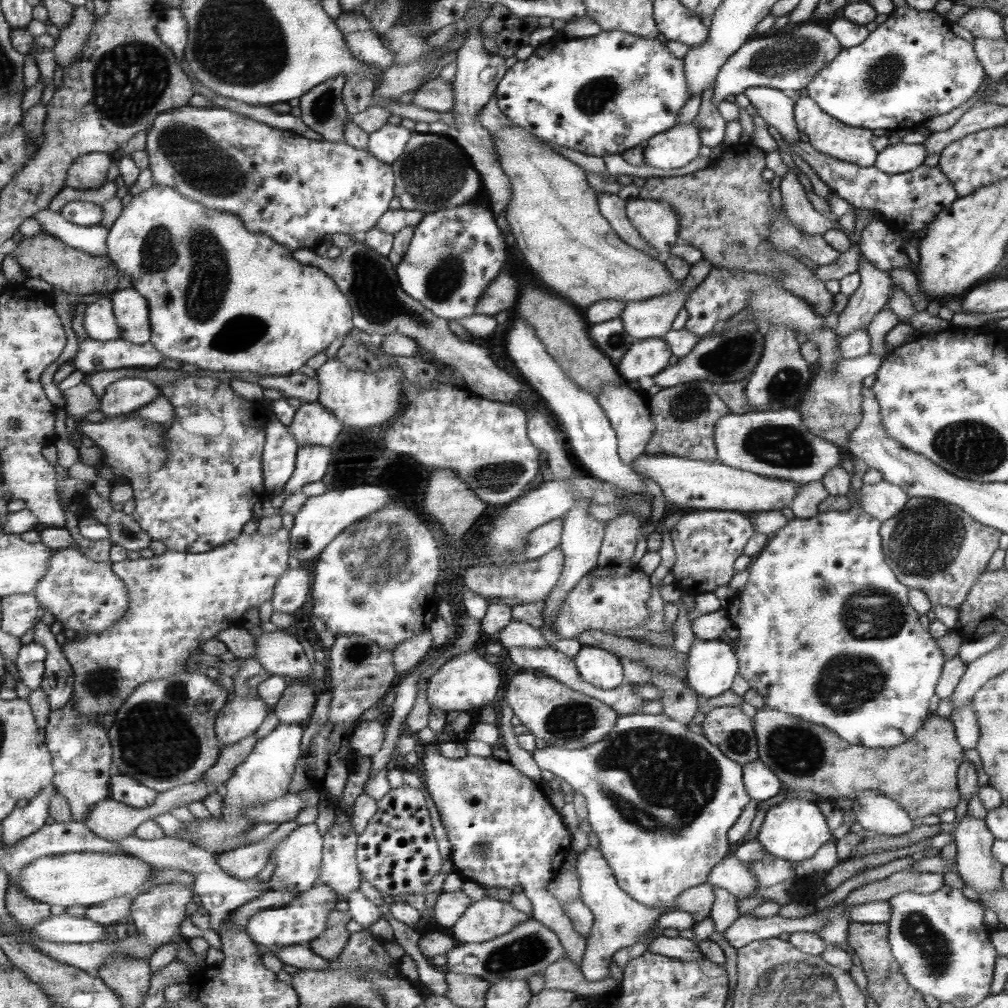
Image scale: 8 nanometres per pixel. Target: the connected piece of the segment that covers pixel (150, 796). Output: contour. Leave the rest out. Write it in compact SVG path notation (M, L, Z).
M114 769L112 771L110 789L112 790L112 799L123 802L131 808L145 808L151 806L157 797L157 793L151 788L141 785L140 782Z

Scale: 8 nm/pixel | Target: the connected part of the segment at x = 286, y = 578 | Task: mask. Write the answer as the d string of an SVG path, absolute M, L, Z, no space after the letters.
M300 566L288 568L277 580L270 603L273 612L291 614L299 608L309 594L309 576Z

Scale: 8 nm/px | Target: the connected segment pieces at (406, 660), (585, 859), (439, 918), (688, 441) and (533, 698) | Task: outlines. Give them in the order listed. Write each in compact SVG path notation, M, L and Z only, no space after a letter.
M428 632L410 636L395 647L392 652L394 669L399 679L419 666L423 658L433 649Z
M587 847L584 851L577 853L574 867L579 879L578 890L581 903L592 914L591 934L586 940L587 946L581 959L580 972L587 982L597 982L610 976L608 964L613 953L642 940L642 936L650 932L652 926L656 924L660 912L653 907L638 904L619 889L611 867L599 850Z
M460 890L442 892L432 904L432 918L442 929L450 929L471 902Z
M692 380L647 394L646 401L654 429L643 454L715 460L715 424L721 416L732 413L724 404L724 400L717 395L716 386L717 384L709 380Z
M518 671L511 676L503 700L520 720L520 729L541 738L546 746L585 748L599 742L616 724L619 713L593 697L585 696L552 677L536 676L535 672Z

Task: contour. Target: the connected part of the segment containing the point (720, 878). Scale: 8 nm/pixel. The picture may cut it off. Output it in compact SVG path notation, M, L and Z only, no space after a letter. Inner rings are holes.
M731 856L720 860L712 868L705 884L709 884L711 888L723 888L737 900L749 897L755 891L757 879L743 861Z

